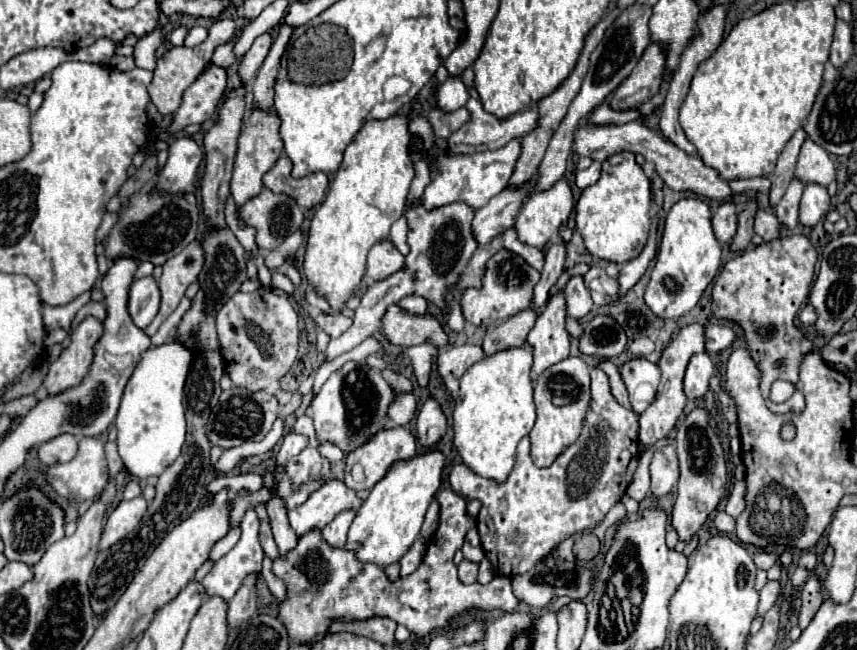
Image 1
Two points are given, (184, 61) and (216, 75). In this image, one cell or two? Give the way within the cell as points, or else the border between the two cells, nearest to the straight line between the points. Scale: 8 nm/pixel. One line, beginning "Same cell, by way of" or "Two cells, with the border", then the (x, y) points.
Two cells, with the border (171, 117), (180, 107), (184, 90), (196, 80), (198, 74), (201, 74), (204, 68), (212, 61)

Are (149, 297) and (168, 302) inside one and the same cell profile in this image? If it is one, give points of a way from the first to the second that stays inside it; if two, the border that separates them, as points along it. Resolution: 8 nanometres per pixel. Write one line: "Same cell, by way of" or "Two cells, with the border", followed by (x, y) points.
Two cells, with the border (144, 329), (146, 329), (152, 323), (152, 320), (156, 317), (156, 314), (158, 314), (161, 306), (161, 292), (157, 281)

